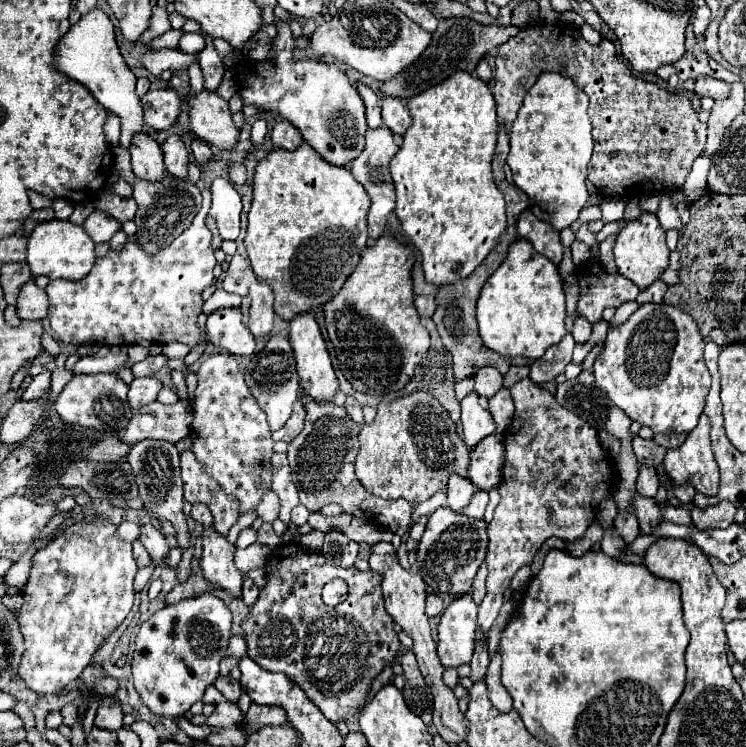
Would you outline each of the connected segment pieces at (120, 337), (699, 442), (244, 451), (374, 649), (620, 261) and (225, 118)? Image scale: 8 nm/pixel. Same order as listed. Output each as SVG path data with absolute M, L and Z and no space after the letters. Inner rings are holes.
M202 190L202 208L196 214L190 228L186 228L168 248L158 248L156 254L144 252L138 246L136 236L128 236L122 250L108 250L106 256L96 258L94 268L90 274L78 282L68 280L50 280L46 286L50 298L50 312L48 320L52 330L56 332L58 340L64 344L138 344L140 340L148 340L154 344L168 344L168 342L182 342L190 348L208 342L206 330L198 326L198 316L202 314L202 290L212 284L214 280L214 250L210 246L210 230L204 224L210 208L210 190Z
M700 416L698 426L688 434L680 448L668 450L664 458L664 470L676 484L690 482L702 494L716 494L720 472L710 448L710 420Z
M222 352L208 356L200 364L196 376L198 386L192 402L194 422L190 432L192 452L208 476L218 482L224 494L238 502L240 516L254 512L262 498L272 492L270 458L274 454L274 440L264 410L250 394L244 374L232 354Z
M280 546L268 564L268 582L260 590L260 598L242 620L244 638L248 642L248 656L268 672L282 672L294 684L298 684L306 696L322 710L330 722L340 722L350 718L358 708L364 706L372 680L382 672L386 664L394 662L400 650L400 642L394 632L390 614L384 608L384 598L380 590L380 574L366 570L360 572L352 568L336 568L326 564L324 556L314 552L304 552L300 546ZM332 578L342 578L348 584L348 598L344 604L330 608L322 602L320 592Z
M642 212L636 220L628 220L626 226L616 236L614 256L616 256L618 272L622 276L626 276L628 280L632 280L636 286L646 288L654 280L658 280L662 270L668 266L670 250L666 246L666 232L664 232L664 228L660 228L660 222L656 220L656 214Z
M202 90L188 96L190 130L216 148L234 148L238 140L238 128L232 122L228 104L216 94Z

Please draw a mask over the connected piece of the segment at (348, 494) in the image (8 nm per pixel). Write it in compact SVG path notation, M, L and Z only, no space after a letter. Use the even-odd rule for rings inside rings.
M306 402L306 422L304 430L288 444L288 462L292 468L292 480L298 488L300 502L310 510L316 512L324 504L338 504L344 512L358 516L368 522L378 522L378 526L388 528L398 534L406 536L408 524L412 518L412 506L406 500L384 500L370 494L354 474L354 458L358 454L358 432L360 426L352 422L348 412L334 402Z

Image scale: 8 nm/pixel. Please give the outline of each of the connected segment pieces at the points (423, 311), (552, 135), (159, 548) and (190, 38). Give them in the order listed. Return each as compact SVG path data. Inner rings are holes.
M416 296L414 298L414 306L418 310L418 314L422 318L430 318L436 310L436 302L434 302L434 296Z
M542 72L536 84L528 90L528 96L524 98L524 104L518 110L518 116L510 130L510 152L506 164L512 170L512 178L516 186L528 194L532 206L542 208L544 214L540 216L544 216L556 230L568 228L578 218L588 198L588 190L584 182L586 182L586 170L592 156L594 140L590 134L592 124L586 110L588 110L588 96L584 96L584 92L578 92L572 80L556 72Z
M152 524L140 526L140 538L138 540L144 544L144 548L148 550L152 560L156 560L160 566L166 566L164 556L168 554L170 546L168 546L168 540L162 536L162 532L156 526L152 526Z
M198 32L198 34L184 34L184 36L180 38L178 48L180 48L182 52L186 52L186 54L196 54L196 56L198 56L198 54L206 48L206 40L200 38L200 32Z

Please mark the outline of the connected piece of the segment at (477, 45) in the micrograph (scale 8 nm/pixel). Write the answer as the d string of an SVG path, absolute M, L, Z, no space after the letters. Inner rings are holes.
M448 18L448 20L440 20L436 32L432 34L432 42L430 46L424 50L424 54L412 64L412 68L406 68L400 76L386 80L382 84L382 92L386 96L396 96L396 98L412 98L418 92L422 92L424 88L430 88L442 80L446 80L448 76L464 70L468 74L474 74L476 64L494 48L498 48L500 44L504 44L508 38L518 36L520 28L518 26L502 26L502 24L478 24L476 20L470 18Z

